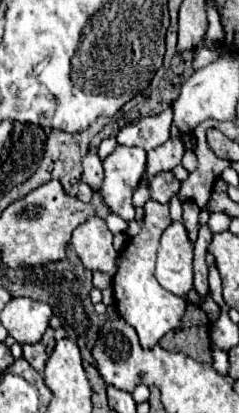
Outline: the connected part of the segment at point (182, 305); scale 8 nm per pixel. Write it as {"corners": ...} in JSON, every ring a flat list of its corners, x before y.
{"corners":[[148,200,144,206,144,220,140,226,140,234,136,234,128,246,122,252,122,260,118,266,118,272,112,280,112,290,116,298,116,310,118,314,138,332,140,344,144,348,152,348,158,344,158,340,170,332,176,330,182,322,182,314,186,310,186,300,180,296,174,296,172,292,164,290,156,276,154,276,154,262,156,262,156,250,162,232,170,226,170,208,168,204,160,204,156,200]]}

